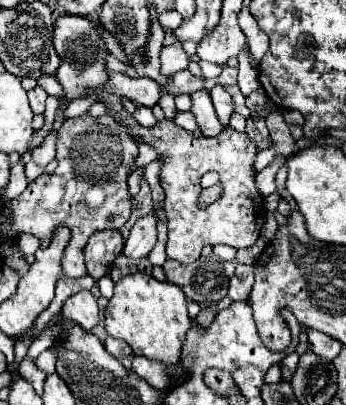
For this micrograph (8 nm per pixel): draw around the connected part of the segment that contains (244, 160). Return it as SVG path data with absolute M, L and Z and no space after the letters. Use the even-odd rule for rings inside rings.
M97 89L89 91L89 93L97 93L99 95L99 101L109 109L111 117L117 123L127 127L127 131L135 139L135 143L147 143L153 149L163 149L163 155L161 155L163 157L163 165L161 165L159 181L161 181L161 187L165 191L165 213L167 213L167 227L169 227L169 239L167 239L167 257L169 259L175 259L175 261L181 261L181 263L189 265L189 263L197 261L197 257L201 255L201 249L205 245L211 245L211 247L213 245L229 245L229 247L235 247L235 249L243 249L243 247L251 247L257 241L261 225L265 223L265 213L267 211L265 211L265 201L263 201L263 197L257 191L255 171L251 167L253 161L255 161L257 149L249 141L247 133L237 133L235 129L225 127L225 131L219 133L217 137L195 137L189 131L185 131L179 125L175 125L173 121L161 121L155 127L145 129L123 109L123 103L121 103L119 97L113 97L113 95L103 93L103 91L99 93ZM207 171L217 171L221 175L223 195L213 205L203 209L203 207L197 205L197 199L201 195L199 181L201 181L201 177Z

